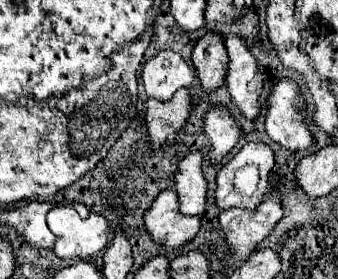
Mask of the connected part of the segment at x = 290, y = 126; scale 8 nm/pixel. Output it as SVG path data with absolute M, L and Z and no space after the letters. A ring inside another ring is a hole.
M279 81L271 95L265 115L265 131L271 141L287 151L309 149L313 143L311 131L305 125L305 99L293 81Z

